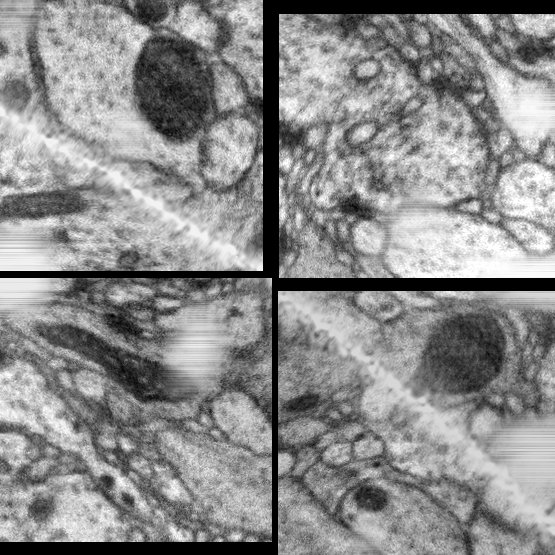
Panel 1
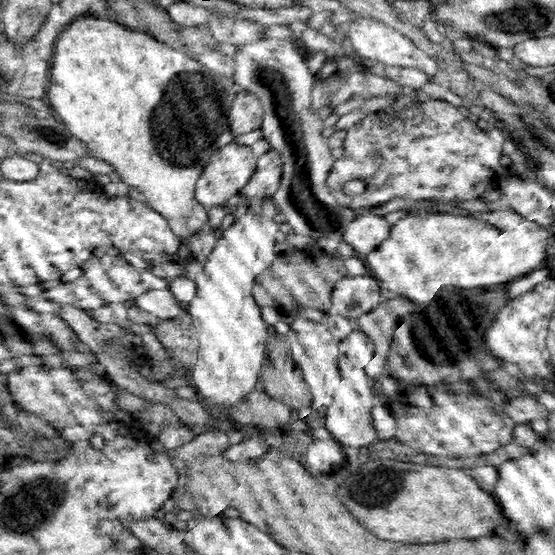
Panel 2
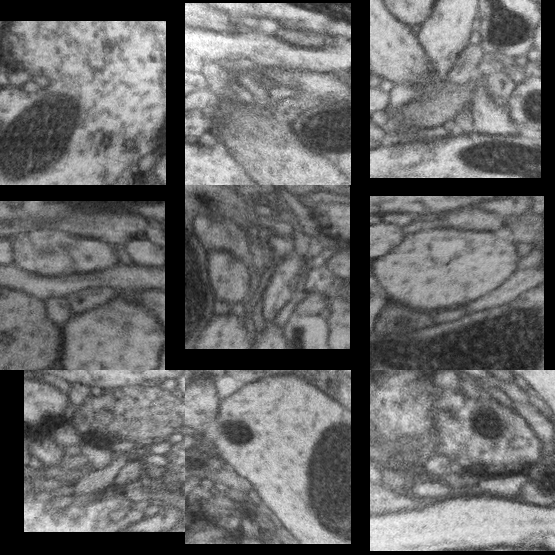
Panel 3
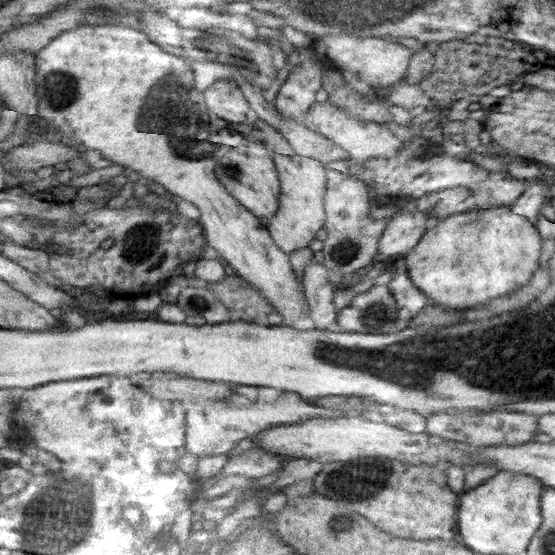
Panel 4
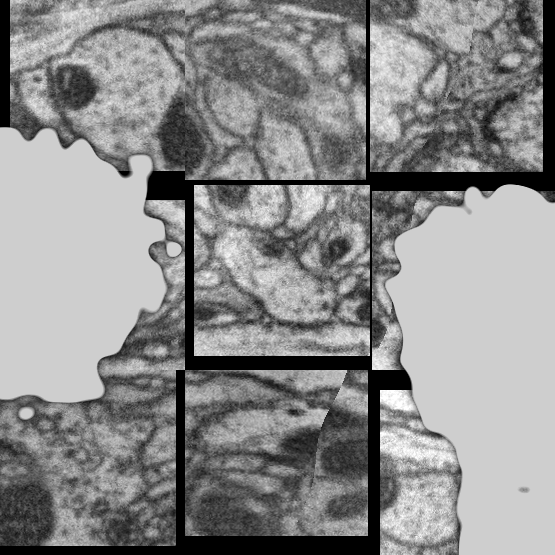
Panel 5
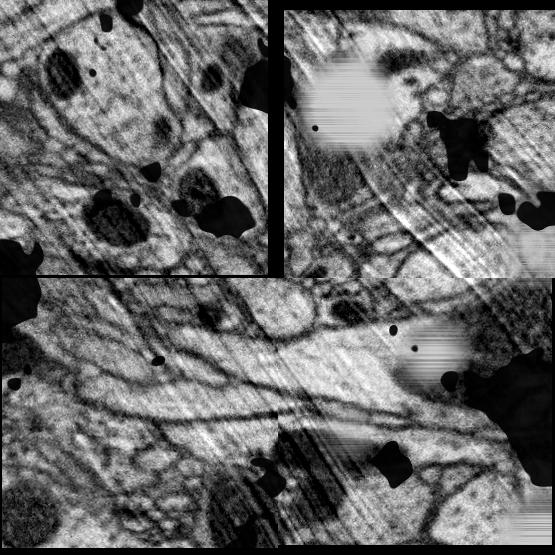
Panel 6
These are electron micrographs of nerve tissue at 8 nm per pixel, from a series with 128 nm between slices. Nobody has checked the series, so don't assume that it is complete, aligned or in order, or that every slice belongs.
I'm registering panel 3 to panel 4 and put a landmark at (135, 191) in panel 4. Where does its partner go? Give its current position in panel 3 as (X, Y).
(279, 539)

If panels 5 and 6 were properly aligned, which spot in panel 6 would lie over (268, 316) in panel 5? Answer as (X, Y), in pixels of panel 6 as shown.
(255, 320)

